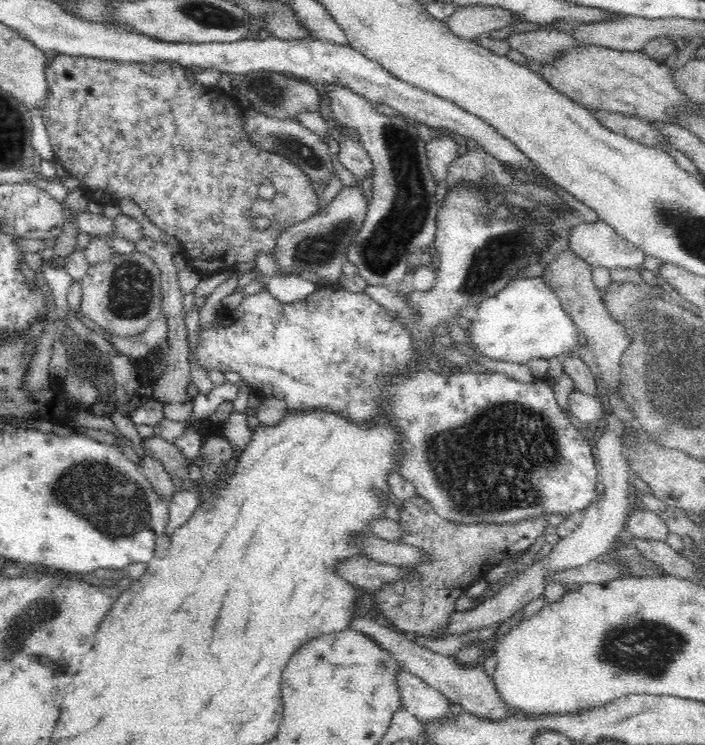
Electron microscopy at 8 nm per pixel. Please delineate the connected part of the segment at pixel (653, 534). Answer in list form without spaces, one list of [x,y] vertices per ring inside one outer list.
[[[633,506],[629,515],[626,529],[630,535],[642,540],[658,540],[664,542],[669,533],[667,525],[658,517],[658,514],[650,510],[639,510]]]

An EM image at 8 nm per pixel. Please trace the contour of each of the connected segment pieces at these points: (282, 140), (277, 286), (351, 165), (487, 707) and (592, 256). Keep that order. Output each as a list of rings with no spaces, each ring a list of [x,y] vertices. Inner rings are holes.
[[[249,108],[242,117],[244,117],[244,131],[250,137],[252,144],[256,144],[266,151],[288,157],[292,163],[298,165],[308,175],[312,182],[329,182],[330,178],[336,175],[330,148],[318,134],[314,134],[294,120],[270,117],[252,108]]]
[[[280,273],[265,280],[266,289],[274,298],[292,304],[298,300],[304,300],[318,288],[317,283],[312,283],[300,275]]]
[[[350,131],[339,138],[339,162],[343,168],[354,174],[358,182],[368,175],[374,176],[372,159],[356,135]]]
[[[354,614],[354,620],[348,628],[370,635],[378,645],[396,657],[404,671],[408,671],[418,678],[422,678],[428,685],[440,689],[452,703],[460,703],[464,711],[490,721],[502,721],[512,715],[508,709],[508,704],[500,699],[501,696],[495,687],[493,677],[486,673],[482,665],[466,665],[464,667],[464,665],[456,663],[456,659],[452,659],[451,656],[418,646],[413,641],[408,640],[404,632],[393,627],[382,626],[374,618],[369,618],[367,615]]]
[[[599,220],[595,223],[581,221],[571,228],[568,248],[585,260],[592,268],[639,268],[647,254]]]

